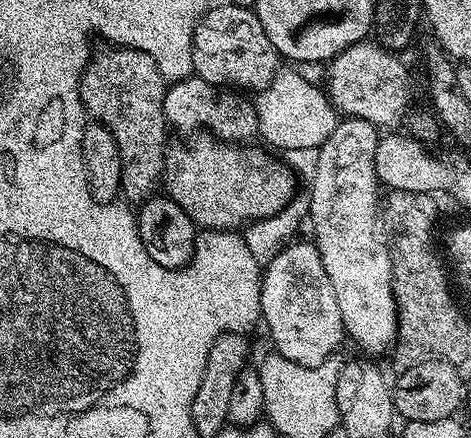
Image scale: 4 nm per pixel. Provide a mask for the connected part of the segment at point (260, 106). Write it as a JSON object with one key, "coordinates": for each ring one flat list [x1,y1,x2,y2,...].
{"coordinates":[[286,68,276,77,265,90,257,92,254,97,256,118,260,124,259,136,264,136,263,144,276,149,309,149,315,151,320,144,334,131,338,114,327,92,320,89,312,81,307,81,300,73]]}

